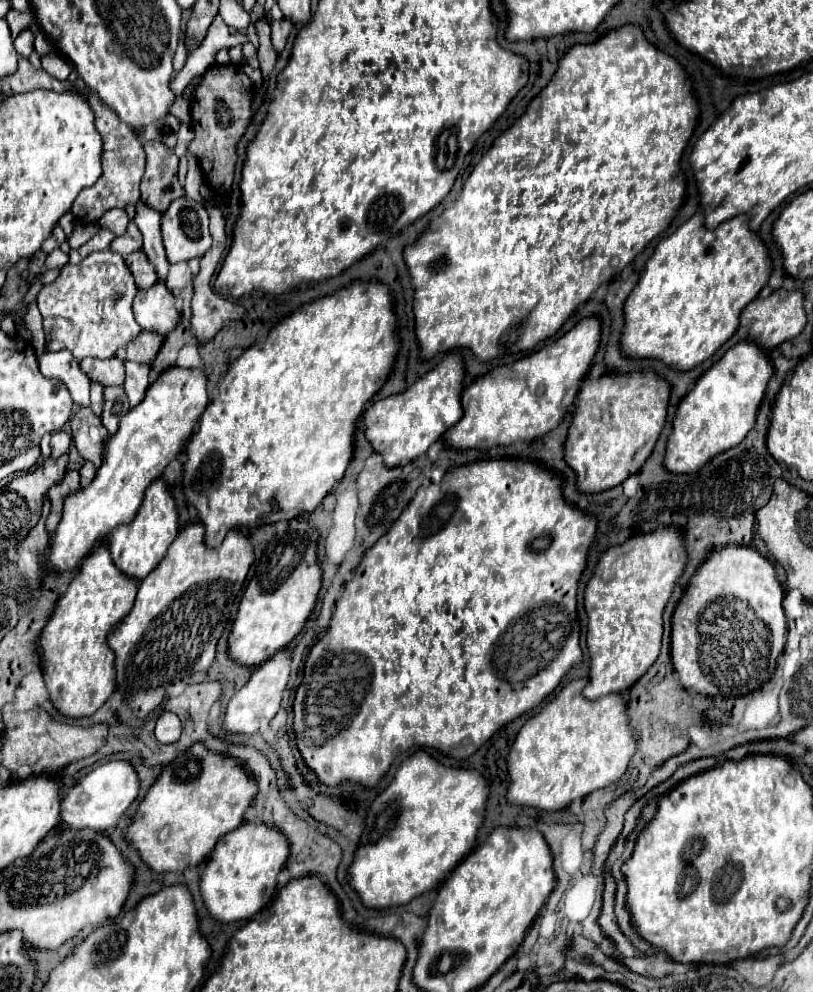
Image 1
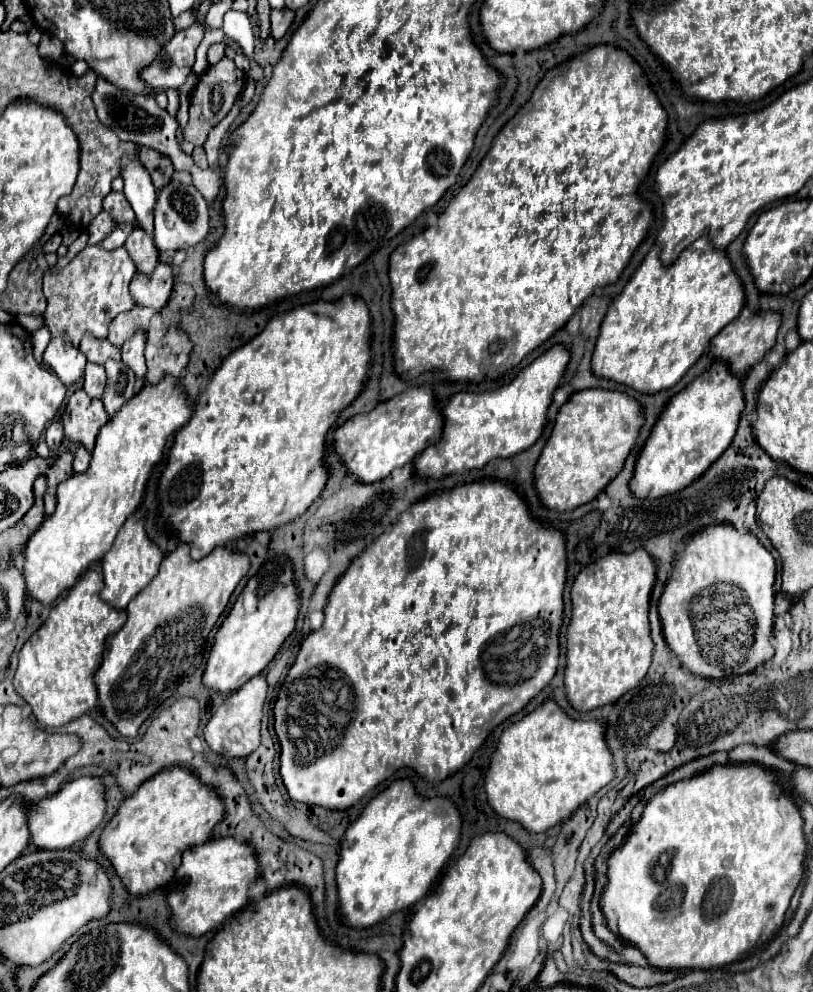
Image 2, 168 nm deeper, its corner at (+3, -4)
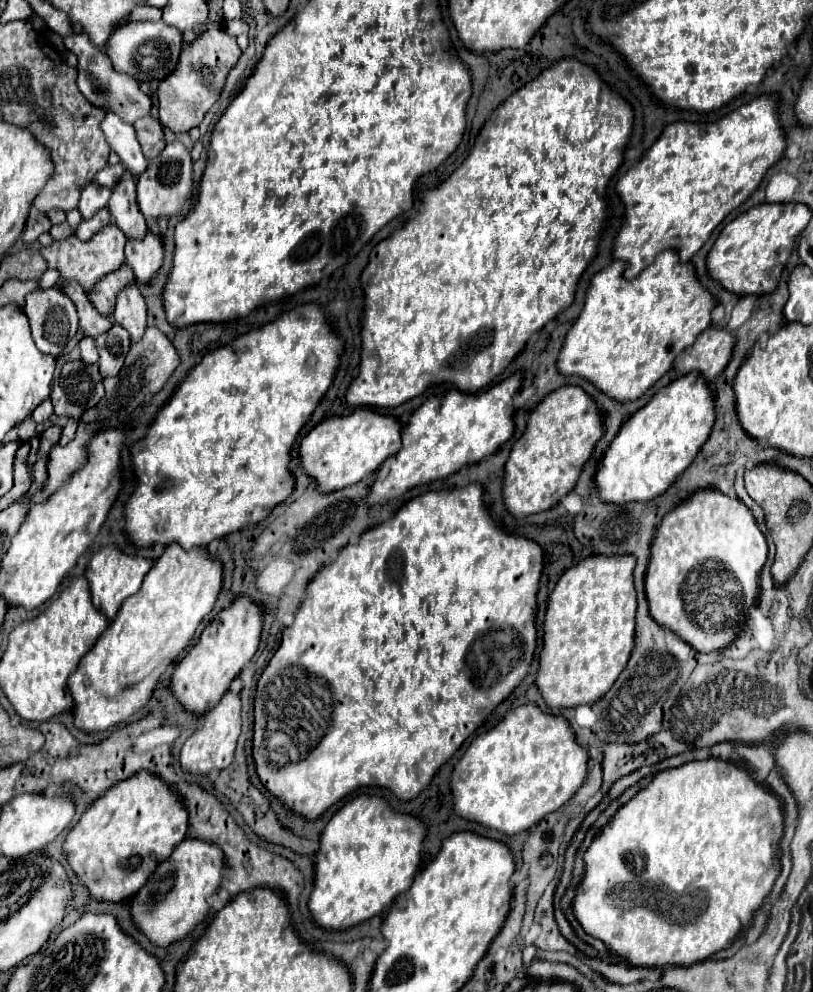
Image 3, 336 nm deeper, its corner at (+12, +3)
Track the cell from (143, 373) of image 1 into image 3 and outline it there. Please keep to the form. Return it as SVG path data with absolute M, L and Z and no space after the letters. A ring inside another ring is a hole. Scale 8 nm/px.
M127 287L119 293L117 297L117 307L113 311L113 319L125 329L129 331L131 341L141 341L143 333L145 333L145 323L147 323L147 309L145 309L145 301L139 293L139 287Z

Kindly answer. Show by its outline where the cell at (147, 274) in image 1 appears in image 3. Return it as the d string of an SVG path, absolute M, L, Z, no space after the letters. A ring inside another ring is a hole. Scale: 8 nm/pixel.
M123 173L121 181L113 189L109 199L109 211L113 223L125 233L127 239L137 239L147 235L147 221L137 209L137 193L135 193L135 179L129 173Z

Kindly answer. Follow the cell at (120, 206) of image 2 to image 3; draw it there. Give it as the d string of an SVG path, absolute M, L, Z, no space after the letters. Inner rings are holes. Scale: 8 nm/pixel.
M107 165L107 167L103 167L99 173L97 173L97 183L99 185L105 185L107 189L115 189L115 185L117 185L117 181L121 179L121 175L125 173L125 169L121 167L121 165Z

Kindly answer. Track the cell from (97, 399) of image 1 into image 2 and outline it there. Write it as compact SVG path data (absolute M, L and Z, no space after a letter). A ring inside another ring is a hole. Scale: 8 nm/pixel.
M94 362L86 364L86 372L84 372L84 390L88 392L88 396L100 398L106 386L106 372L104 366L98 366Z

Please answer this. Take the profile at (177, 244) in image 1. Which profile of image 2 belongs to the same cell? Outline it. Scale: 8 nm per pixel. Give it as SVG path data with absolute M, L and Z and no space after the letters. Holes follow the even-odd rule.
M170 180L156 196L154 206L154 244L160 252L180 250L202 242L208 234L208 204L192 184Z

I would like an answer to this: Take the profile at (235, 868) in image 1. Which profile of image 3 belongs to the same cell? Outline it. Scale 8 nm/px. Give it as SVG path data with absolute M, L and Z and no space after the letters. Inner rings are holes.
M187 837L183 839L173 853L155 869L145 887L133 897L131 913L135 925L155 943L167 947L171 941L183 939L193 931L209 913L207 897L215 895L221 885L225 871L225 857L217 845Z

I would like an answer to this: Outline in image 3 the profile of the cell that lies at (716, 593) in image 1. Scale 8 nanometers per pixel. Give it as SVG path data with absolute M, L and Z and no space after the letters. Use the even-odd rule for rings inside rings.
M705 489L697 491L669 515L665 515L657 527L659 529L653 537L651 559L645 575L651 617L663 629L669 629L699 653L715 653L731 647L745 627L749 607L757 603L759 575L767 561L767 541L751 511L737 497Z

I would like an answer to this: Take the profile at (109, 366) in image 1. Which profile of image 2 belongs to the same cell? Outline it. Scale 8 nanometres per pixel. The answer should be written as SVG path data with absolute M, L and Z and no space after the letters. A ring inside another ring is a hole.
M92 334L84 336L80 348L86 354L86 358L90 362L96 362L96 364L104 364L110 356L112 358L120 358L120 348L118 346L110 344L106 338L96 338Z

